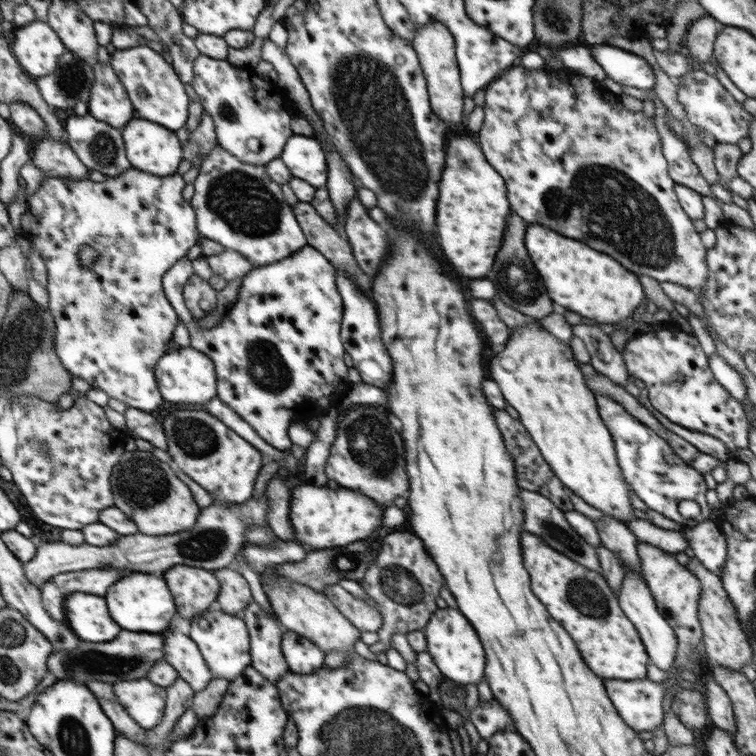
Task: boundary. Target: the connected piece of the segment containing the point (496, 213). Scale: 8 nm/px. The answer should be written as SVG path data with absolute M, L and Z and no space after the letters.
M476 137L452 138L446 150L446 168L440 180L440 198L438 198L438 212L436 212L436 228L440 236L440 248L446 260L454 266L454 270L468 278L484 278L496 258L496 252L502 244L506 216L510 214L510 204L506 200L507 186L505 180L494 170L486 160L477 144Z

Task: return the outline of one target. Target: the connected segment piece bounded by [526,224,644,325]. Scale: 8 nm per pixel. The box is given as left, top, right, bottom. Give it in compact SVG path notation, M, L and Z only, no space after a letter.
M530 226L526 232L526 248L540 276L546 282L550 298L570 312L592 318L600 324L620 323L644 300L642 284L624 266L594 248L556 234L547 226Z

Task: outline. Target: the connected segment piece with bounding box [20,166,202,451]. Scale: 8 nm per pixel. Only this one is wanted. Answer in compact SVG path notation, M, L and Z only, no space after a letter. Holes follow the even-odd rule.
M131 166L128 171L124 171L121 175L110 177L103 182L94 182L86 178L69 178L69 177L47 177L42 181L39 189L27 197L26 213L21 217L20 226L25 237L28 237L33 247L40 253L42 260L47 268L47 286L46 290L49 294L49 309L55 322L55 351L60 359L61 365L74 378L82 378L86 380L91 387L100 388L106 392L110 398L116 398L120 402L124 402L127 409L123 413L126 420L126 428L129 436L142 438L152 443L156 448L167 451L167 438L163 431L162 423L156 421L156 418L150 415L152 410L156 410L162 404L162 395L160 386L157 384L156 366L172 346L172 332L179 322L179 316L174 307L167 299L162 288L162 278L170 267L187 256L187 252L202 238L198 232L196 224L196 213L191 204L182 199L182 190L186 183L182 179L182 175L178 173L172 176L154 176L154 173L142 172L141 169ZM83 246L91 246L97 254L97 259L91 267L85 267L79 259L79 252Z

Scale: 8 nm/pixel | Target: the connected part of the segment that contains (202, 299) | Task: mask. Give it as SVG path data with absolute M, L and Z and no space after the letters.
M194 273L183 289L183 299L190 314L196 318L208 316L216 308L216 291L209 282Z

